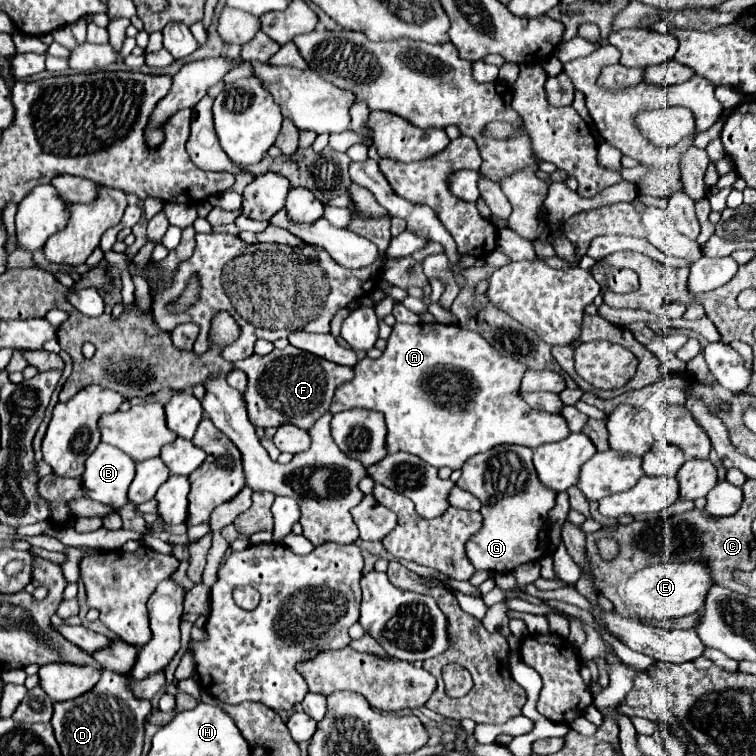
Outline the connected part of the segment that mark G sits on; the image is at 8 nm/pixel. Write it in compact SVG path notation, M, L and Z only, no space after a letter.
M500 444L472 460L464 462L458 486L472 492L480 502L484 516L482 530L466 544L466 554L476 570L512 572L516 566L534 562L548 548L548 512L556 506L556 492L544 488L532 464L532 450L516 444Z

